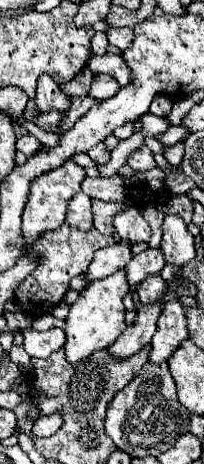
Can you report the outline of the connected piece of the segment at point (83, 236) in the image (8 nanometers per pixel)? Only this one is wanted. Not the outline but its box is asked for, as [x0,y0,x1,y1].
[16,223,114,317]

